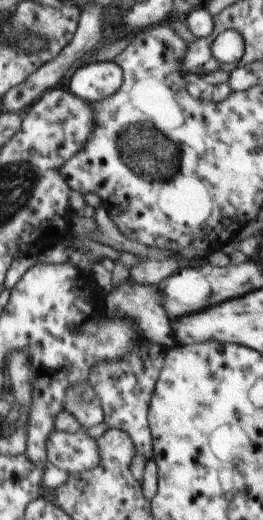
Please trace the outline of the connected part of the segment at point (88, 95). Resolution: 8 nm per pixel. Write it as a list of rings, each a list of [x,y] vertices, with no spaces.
[[[95,61],[79,67],[64,88],[87,103],[94,103],[115,94],[122,82],[123,71],[115,61]]]

